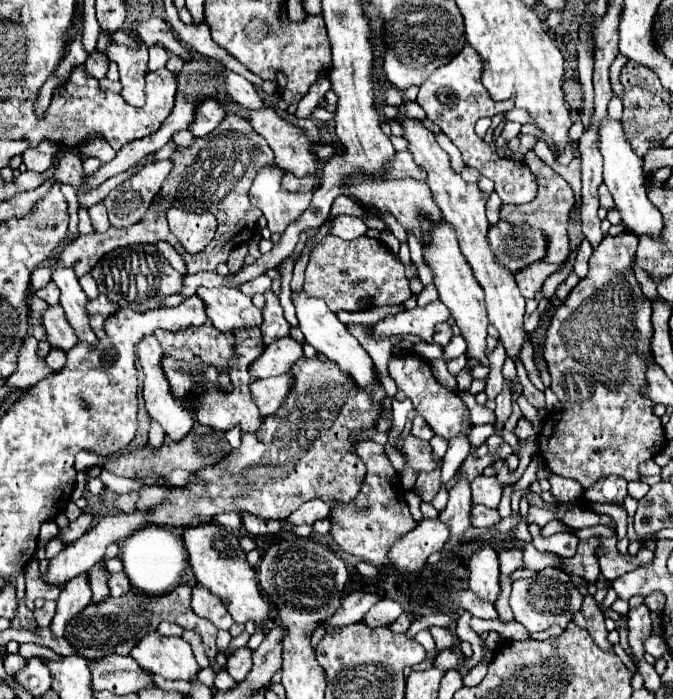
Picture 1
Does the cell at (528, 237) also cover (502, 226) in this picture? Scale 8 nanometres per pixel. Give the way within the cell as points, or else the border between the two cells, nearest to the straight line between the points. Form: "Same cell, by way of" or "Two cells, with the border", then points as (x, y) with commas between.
Same cell, by way of (515, 234)

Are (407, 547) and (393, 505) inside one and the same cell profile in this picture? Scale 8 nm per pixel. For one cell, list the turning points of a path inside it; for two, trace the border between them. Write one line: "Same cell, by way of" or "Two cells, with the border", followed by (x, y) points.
Two cells, with the border (391, 567), (391, 560), (389, 559), (390, 548), (397, 544), (402, 536), (413, 530), (415, 524)

